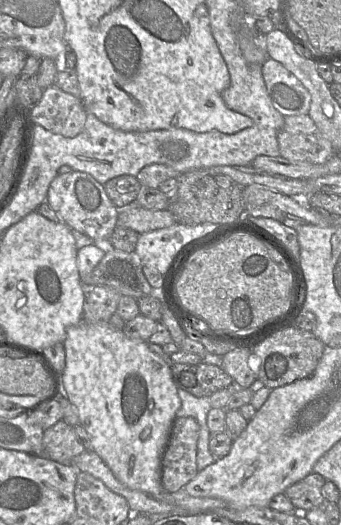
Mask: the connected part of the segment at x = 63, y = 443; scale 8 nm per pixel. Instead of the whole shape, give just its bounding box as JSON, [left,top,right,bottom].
[38,420,86,465]

